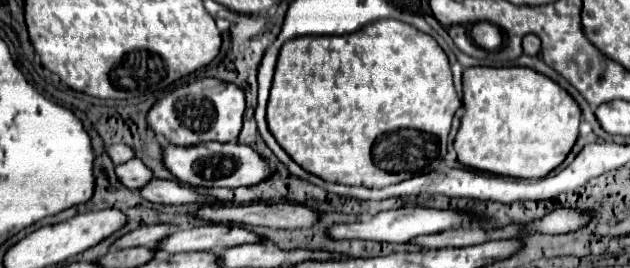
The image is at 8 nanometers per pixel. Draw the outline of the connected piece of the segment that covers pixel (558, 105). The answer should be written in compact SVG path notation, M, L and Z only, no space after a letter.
M470 67L462 81L466 113L454 141L462 165L496 175L540 179L572 151L582 109L550 77L530 67Z

